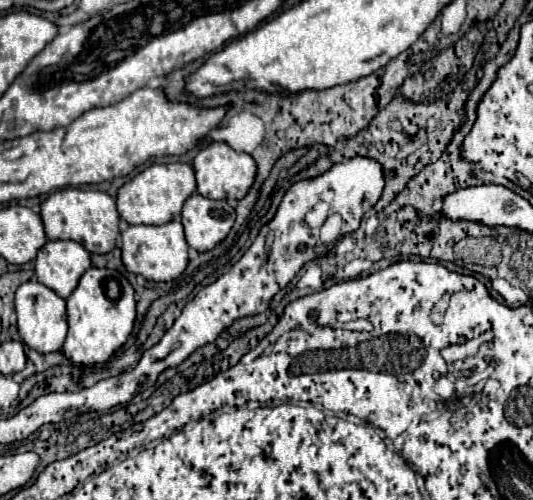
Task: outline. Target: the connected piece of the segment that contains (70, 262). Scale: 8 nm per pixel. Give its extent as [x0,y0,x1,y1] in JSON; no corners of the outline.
[34,240,92,298]

